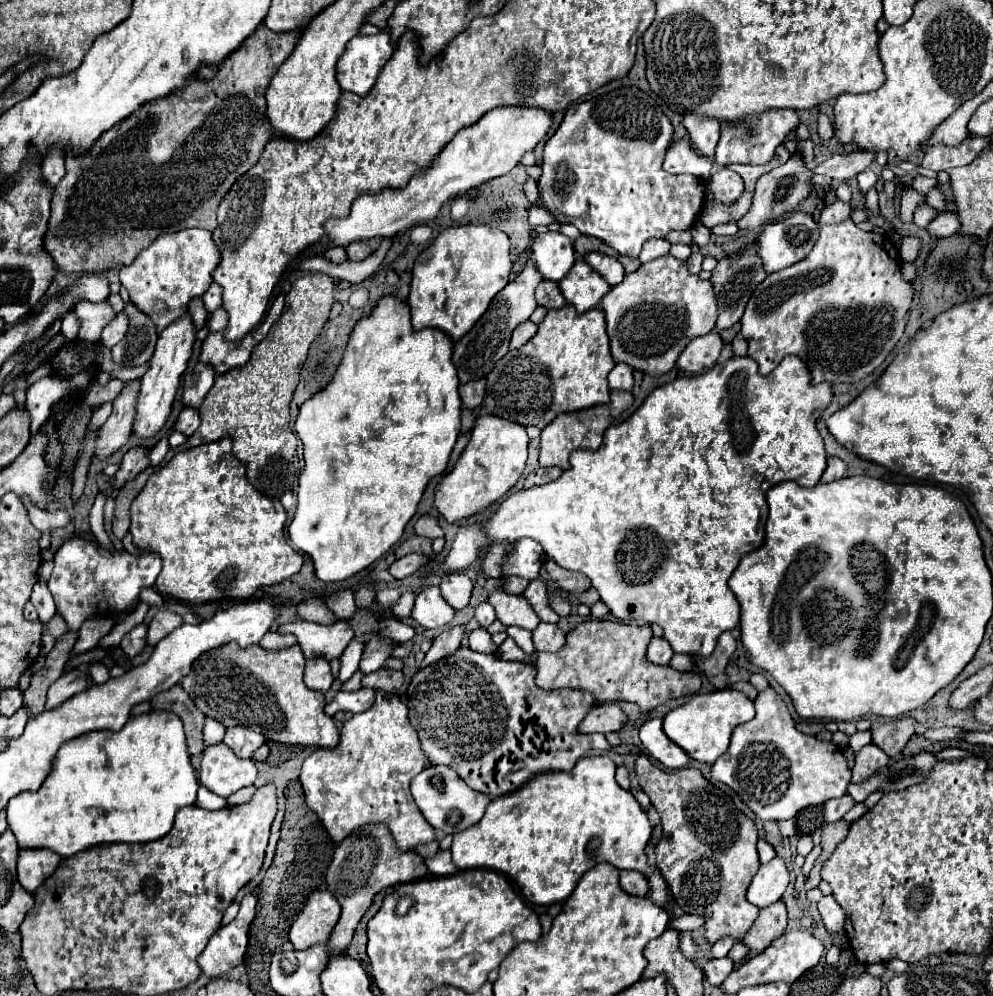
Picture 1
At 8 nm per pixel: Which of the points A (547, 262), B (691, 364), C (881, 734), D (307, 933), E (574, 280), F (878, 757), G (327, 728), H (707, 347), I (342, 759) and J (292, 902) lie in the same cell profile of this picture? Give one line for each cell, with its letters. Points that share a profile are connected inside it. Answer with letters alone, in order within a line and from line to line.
A
B H
C
D
E
F
G
I
J

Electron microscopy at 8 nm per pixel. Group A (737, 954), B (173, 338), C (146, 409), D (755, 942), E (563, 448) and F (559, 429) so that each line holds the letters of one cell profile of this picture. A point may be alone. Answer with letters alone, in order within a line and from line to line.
A
B C
D
E F

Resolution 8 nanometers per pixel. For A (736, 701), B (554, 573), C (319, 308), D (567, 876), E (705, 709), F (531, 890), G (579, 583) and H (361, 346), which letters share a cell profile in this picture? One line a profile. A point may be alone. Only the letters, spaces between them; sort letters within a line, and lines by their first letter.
A E
B G
C
D F
H

